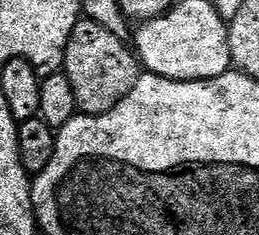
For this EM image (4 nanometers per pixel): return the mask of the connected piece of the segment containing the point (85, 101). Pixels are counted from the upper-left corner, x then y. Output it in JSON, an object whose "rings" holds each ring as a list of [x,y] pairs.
{"rings":[[[86,18],[80,19],[79,25],[73,30],[63,54],[61,72],[72,87],[76,109],[82,115],[100,116],[113,110],[113,106],[117,106],[117,102],[121,102],[121,98],[125,98],[125,94],[129,94],[129,90],[133,90],[139,81],[141,65],[134,51],[119,40],[116,33]]]}

